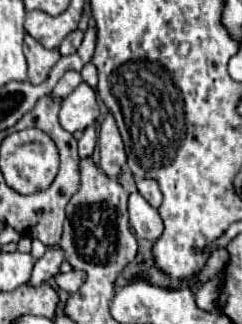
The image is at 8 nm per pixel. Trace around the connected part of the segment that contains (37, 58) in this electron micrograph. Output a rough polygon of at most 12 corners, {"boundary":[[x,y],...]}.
{"boundary":[[25,34],[23,54],[27,58],[27,78],[41,84],[55,62],[57,50],[43,48]]}

